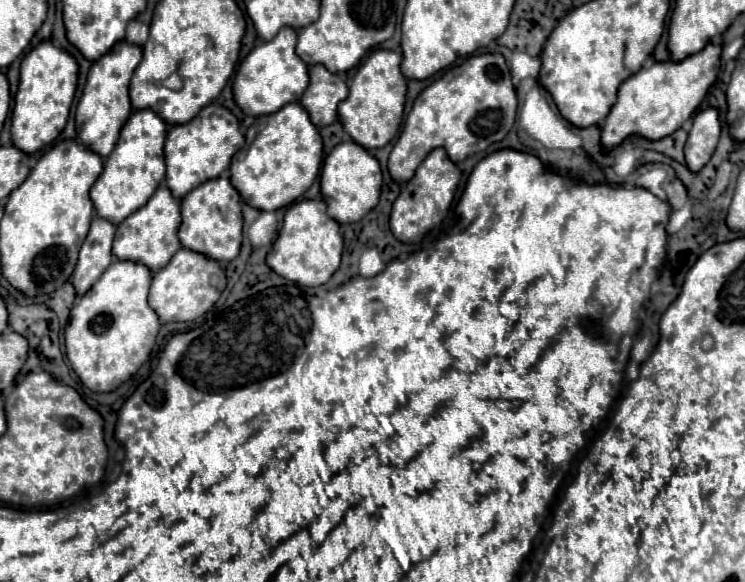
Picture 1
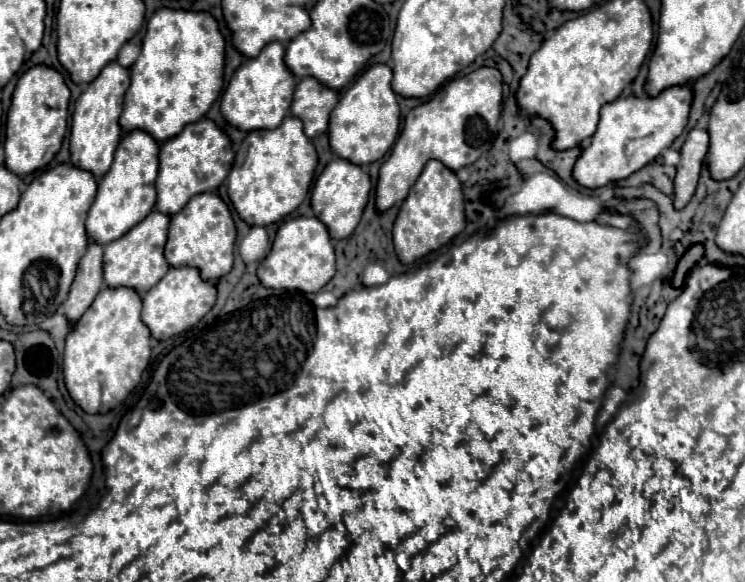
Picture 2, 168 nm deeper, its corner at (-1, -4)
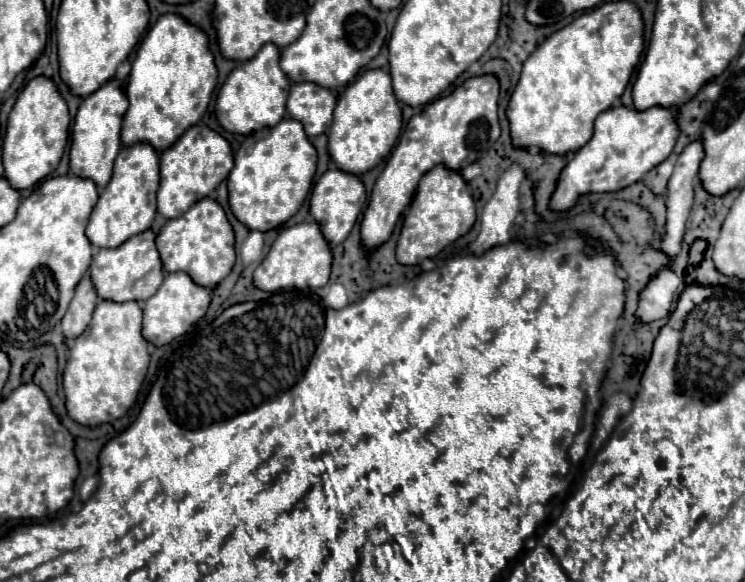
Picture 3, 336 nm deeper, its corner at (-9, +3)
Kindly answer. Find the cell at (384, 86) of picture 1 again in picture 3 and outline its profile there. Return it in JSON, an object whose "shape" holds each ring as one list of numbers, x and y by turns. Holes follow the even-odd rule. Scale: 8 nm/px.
{"shape":[[383,69,363,71,361,77,355,79,337,101,337,107,333,113,333,125,329,129,329,155,339,169,347,169,347,173,361,175,361,173,373,169,375,165,379,165,391,153,391,149,395,147,395,143,399,139,401,125,403,125,403,115,401,115,399,101,391,87,391,75]]}

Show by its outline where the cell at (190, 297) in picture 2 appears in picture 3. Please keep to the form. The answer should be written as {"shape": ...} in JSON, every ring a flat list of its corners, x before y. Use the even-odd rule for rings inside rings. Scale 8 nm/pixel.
{"shape":[[183,271,167,273,157,293,141,303,145,339,153,345,167,345,173,339,181,337,187,331,187,327,191,327,195,321,199,321,207,313,211,299,213,299,211,289,195,283,187,273]]}

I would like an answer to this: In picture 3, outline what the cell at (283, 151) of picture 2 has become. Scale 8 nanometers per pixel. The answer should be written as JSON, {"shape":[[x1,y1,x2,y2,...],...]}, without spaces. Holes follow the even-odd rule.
{"shape":[[285,117,275,127,265,127,245,137,235,153,235,167,229,173,229,205,235,217,249,229,269,231,291,219,307,193,311,191,317,171,317,151,307,139,303,125]]}

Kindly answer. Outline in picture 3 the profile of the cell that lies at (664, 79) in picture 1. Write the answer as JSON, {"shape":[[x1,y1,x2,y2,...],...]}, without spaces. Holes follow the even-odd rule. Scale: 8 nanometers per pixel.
{"shape":[[617,105,603,111,595,119,595,133,591,141,577,151,561,173,557,191,551,197,551,209,569,209,583,193,609,193,619,191,643,179,647,171,665,161,679,139,679,121,673,107,649,107,637,111,633,107]]}

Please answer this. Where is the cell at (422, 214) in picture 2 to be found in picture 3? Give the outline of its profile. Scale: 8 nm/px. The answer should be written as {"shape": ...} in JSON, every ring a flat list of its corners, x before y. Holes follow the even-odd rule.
{"shape":[[435,165,427,171,421,181,417,195,403,219,399,243,397,243,397,261,403,265,419,265,427,257,435,257,451,241,465,235,475,223,475,201,467,187,467,181,453,169,445,165]]}

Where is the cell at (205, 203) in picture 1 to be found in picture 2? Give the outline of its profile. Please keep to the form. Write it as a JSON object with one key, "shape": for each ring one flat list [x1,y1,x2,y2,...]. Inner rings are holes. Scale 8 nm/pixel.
{"shape":[[197,194,187,206,171,216,169,238,165,244,165,260,169,266,193,266,199,268,203,280,215,284,233,266,233,244,235,244,235,224,227,204,217,194]]}

